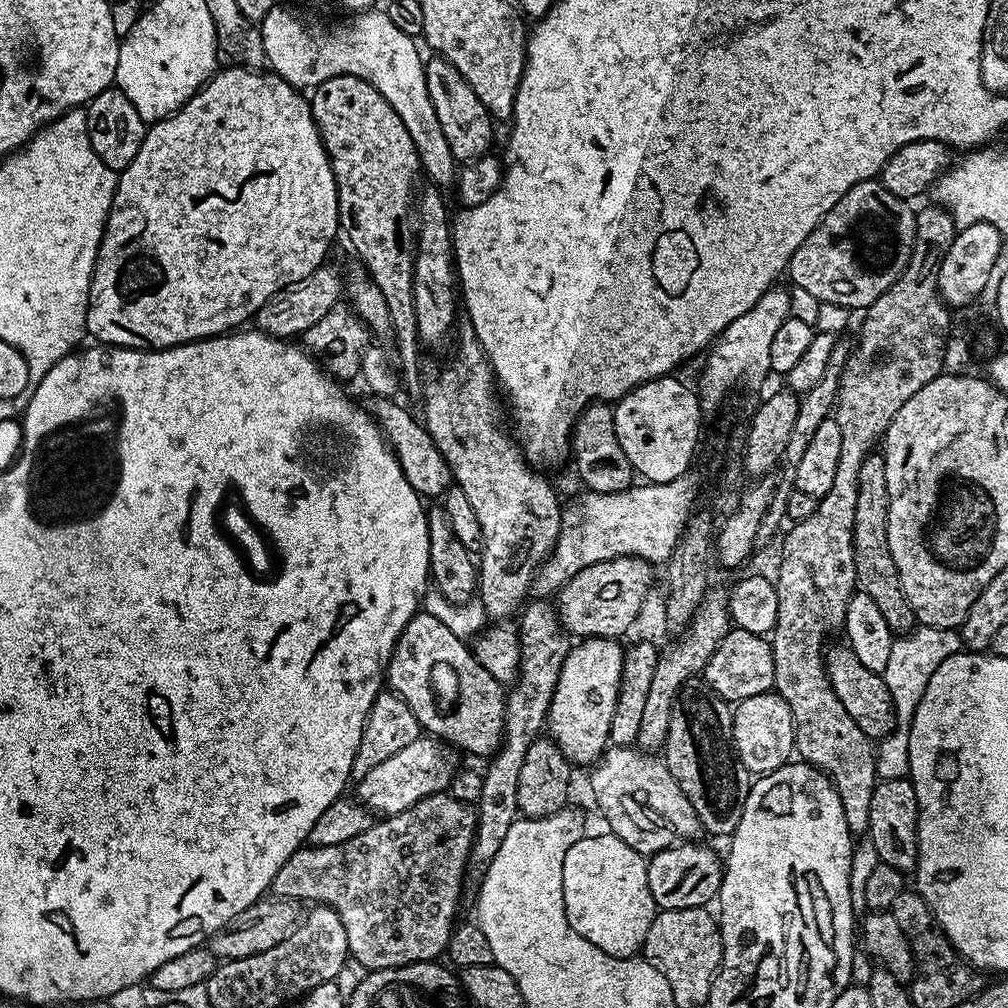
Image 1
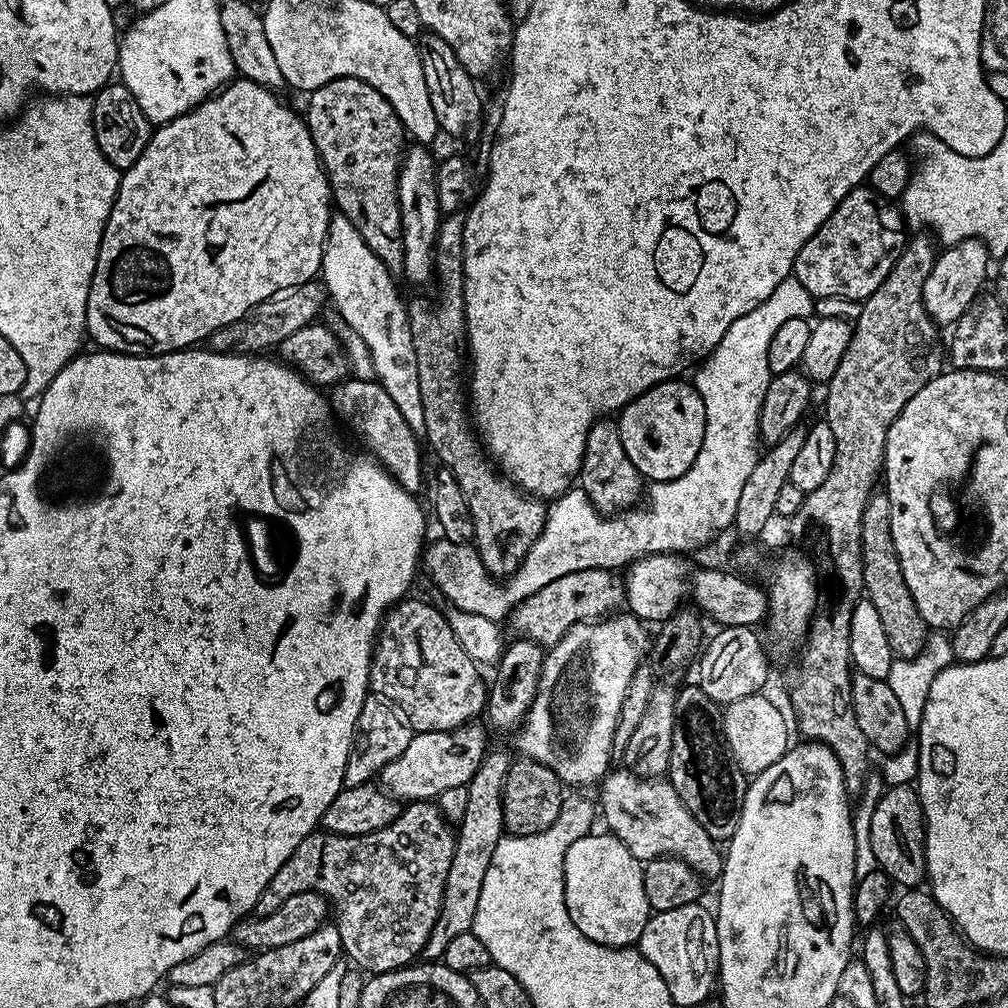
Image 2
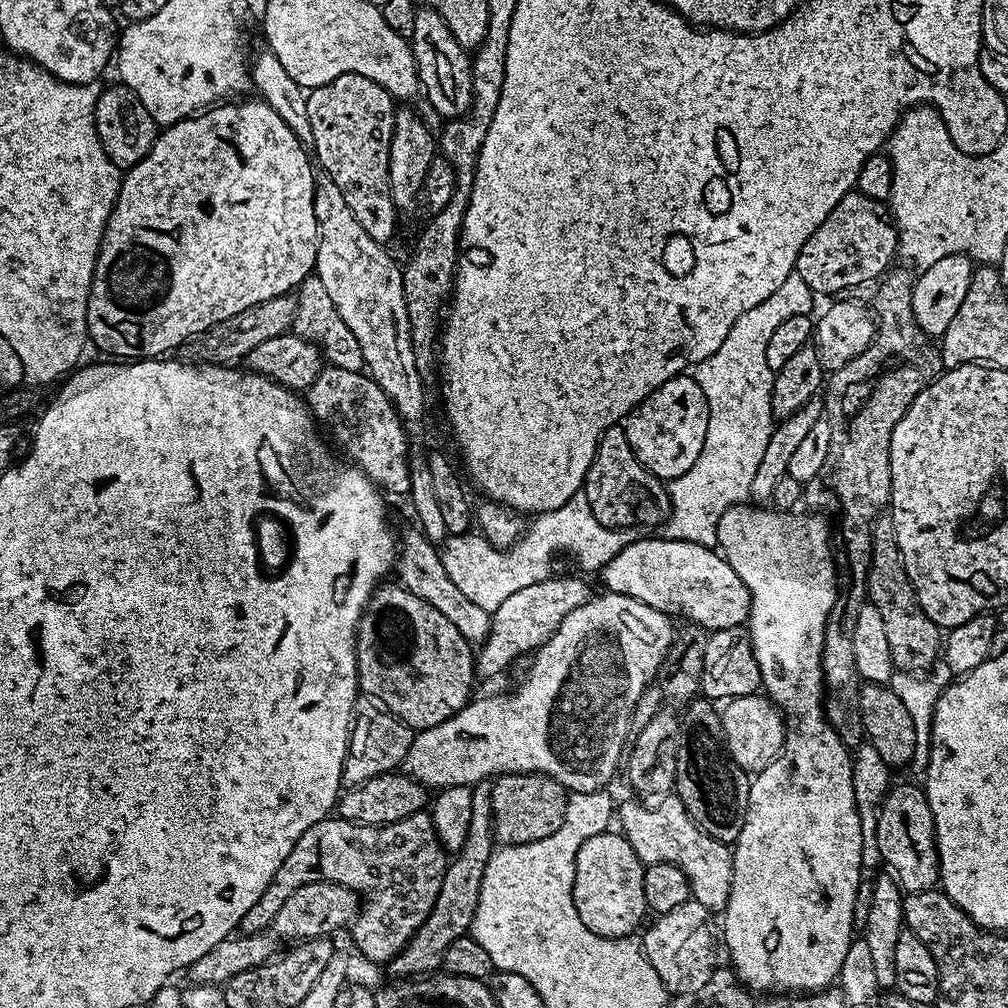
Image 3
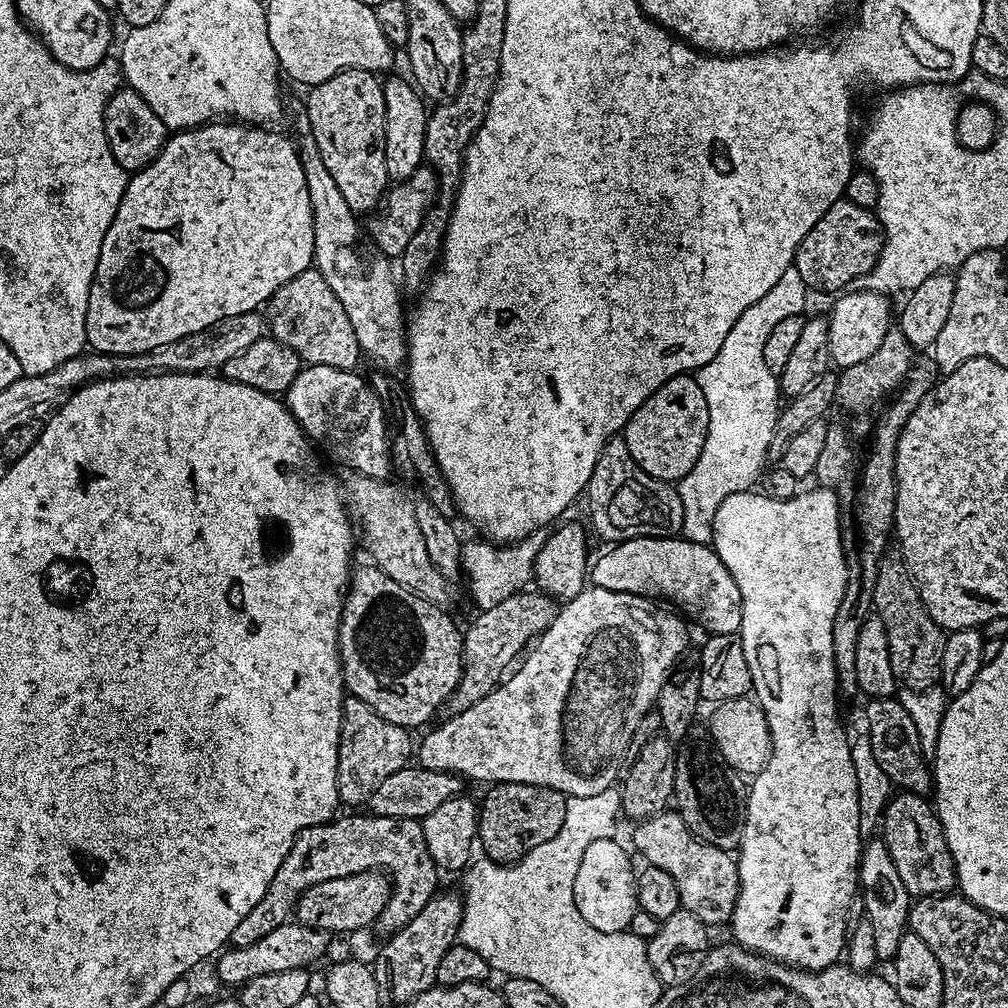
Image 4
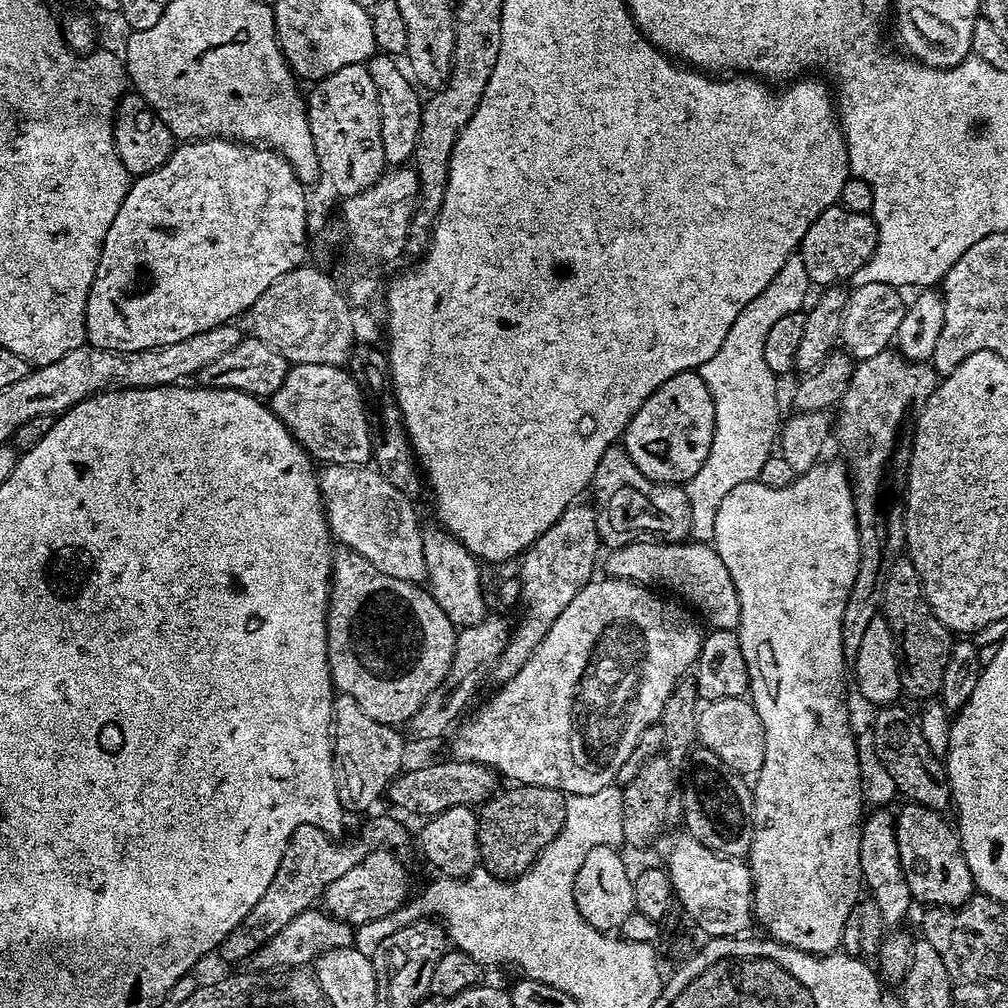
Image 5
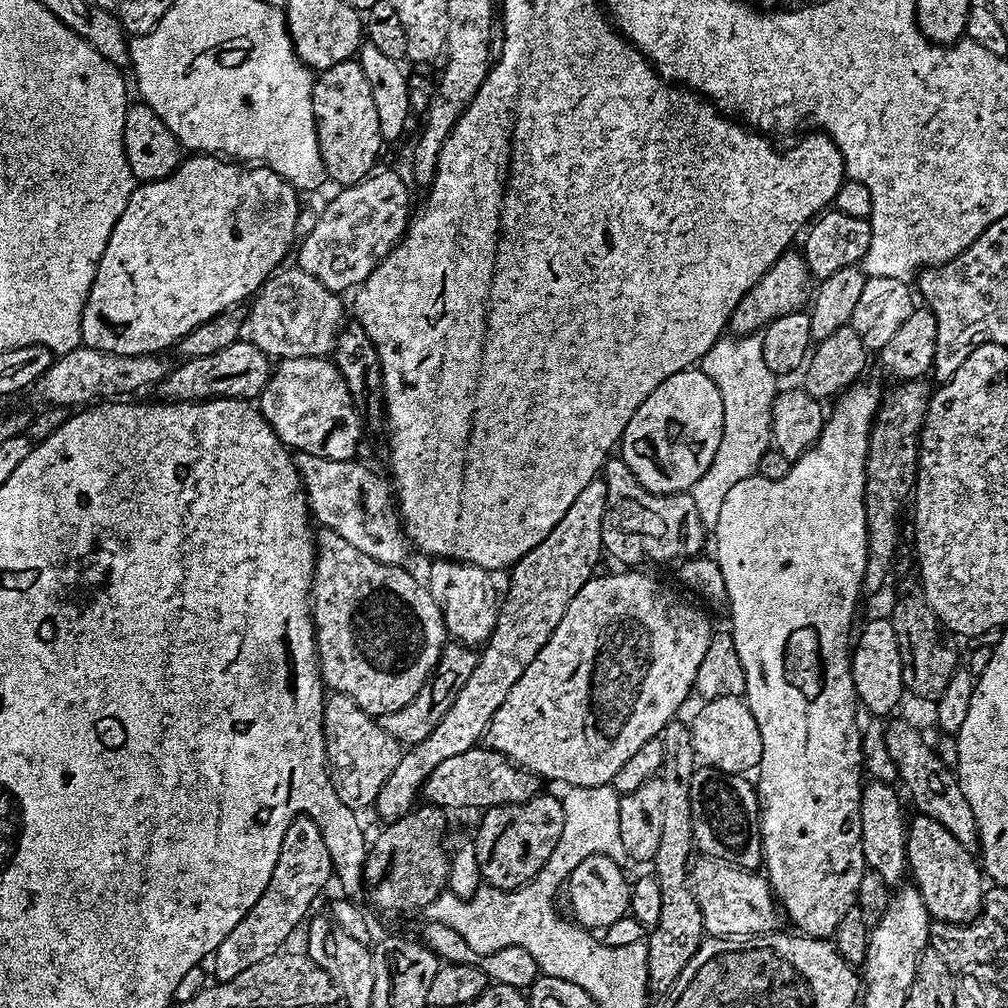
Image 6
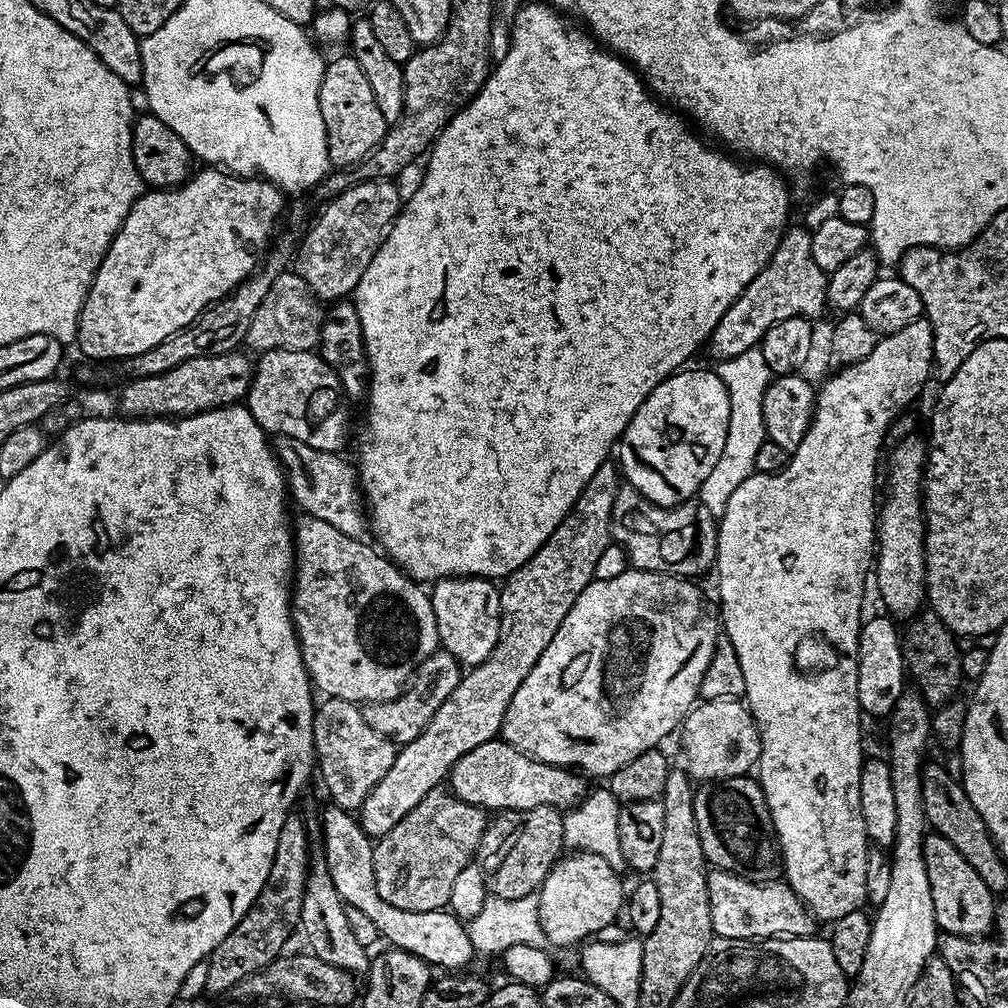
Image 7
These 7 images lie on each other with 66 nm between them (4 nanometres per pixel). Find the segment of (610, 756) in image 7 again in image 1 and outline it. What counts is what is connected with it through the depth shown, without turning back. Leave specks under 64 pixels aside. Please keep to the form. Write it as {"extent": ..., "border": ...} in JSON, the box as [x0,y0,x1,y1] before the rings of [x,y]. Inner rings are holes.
{"extent":[355,636,624,818],"border":[[[603,636],[584,638],[569,647],[566,662],[562,662],[548,707],[546,732],[573,766],[595,765],[609,747],[608,731],[618,702],[624,661],[624,648],[618,645]],[[421,734],[417,740],[410,742],[410,746],[398,750],[398,754],[386,758],[386,762],[374,766],[370,774],[360,779],[355,785],[355,799],[369,812],[384,818],[397,816],[402,810],[410,810],[410,806],[414,806],[422,798],[443,792],[452,783],[452,760],[444,751],[445,745],[439,739]]]}

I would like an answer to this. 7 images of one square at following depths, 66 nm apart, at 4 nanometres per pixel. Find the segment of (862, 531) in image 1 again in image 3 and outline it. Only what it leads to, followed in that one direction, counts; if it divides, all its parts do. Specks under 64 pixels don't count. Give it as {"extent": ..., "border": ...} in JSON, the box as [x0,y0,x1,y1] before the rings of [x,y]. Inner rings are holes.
{"extent":[866,514,942,674],"border":[[[882,514],[872,524],[872,553],[866,600],[874,606],[874,610],[878,610],[882,618],[895,671],[924,674],[941,659],[942,630],[934,622],[930,622],[930,618],[926,618],[926,610],[922,610],[918,602],[914,586],[904,569],[894,522],[888,514]]]}

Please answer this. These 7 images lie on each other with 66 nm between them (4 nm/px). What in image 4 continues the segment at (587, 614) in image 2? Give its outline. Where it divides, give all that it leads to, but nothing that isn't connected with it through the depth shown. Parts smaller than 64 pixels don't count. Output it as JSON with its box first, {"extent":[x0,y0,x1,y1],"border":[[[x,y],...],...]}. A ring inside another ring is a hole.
{"extent":[443,590,557,716],"border":[[[521,590],[510,598],[498,602],[498,606],[477,611],[475,613],[477,616],[473,618],[468,632],[466,628],[463,633],[462,674],[458,686],[444,701],[443,715],[457,716],[462,714],[462,710],[470,710],[474,702],[482,702],[482,698],[486,698],[486,694],[490,694],[496,689],[497,684],[505,679],[506,673],[513,667],[517,657],[539,637],[540,633],[552,625],[557,611],[557,601],[536,590]],[[512,659],[514,659],[513,664]]]}

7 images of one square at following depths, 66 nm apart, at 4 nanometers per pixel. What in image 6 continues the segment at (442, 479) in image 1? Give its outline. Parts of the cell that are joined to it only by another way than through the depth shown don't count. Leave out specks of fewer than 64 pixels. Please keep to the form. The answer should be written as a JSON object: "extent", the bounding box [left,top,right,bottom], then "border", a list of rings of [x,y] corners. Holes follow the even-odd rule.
{"extent":[258,356,362,459],"border":[[[307,356],[306,358],[286,358],[279,361],[273,367],[272,377],[266,382],[266,386],[258,398],[258,407],[260,413],[266,418],[266,422],[274,430],[274,434],[278,434],[278,438],[285,448],[314,454],[318,458],[357,459],[356,451],[360,448],[362,421],[350,398],[350,390],[346,390],[346,382],[342,382],[342,374],[338,374],[336,365],[332,363],[331,359],[323,356]]]}

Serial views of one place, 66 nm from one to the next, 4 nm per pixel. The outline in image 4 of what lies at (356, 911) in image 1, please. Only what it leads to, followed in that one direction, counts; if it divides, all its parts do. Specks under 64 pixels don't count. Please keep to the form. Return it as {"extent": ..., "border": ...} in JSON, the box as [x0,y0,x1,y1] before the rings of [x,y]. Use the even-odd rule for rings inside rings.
{"extent":[230,814,438,947],"border":[[[371,814],[342,816],[329,820],[327,824],[310,826],[296,835],[296,841],[290,846],[286,858],[282,858],[282,866],[278,866],[278,874],[274,874],[266,894],[262,894],[262,902],[258,902],[258,906],[254,906],[254,910],[250,910],[250,914],[246,914],[246,918],[242,918],[242,922],[238,922],[238,926],[234,926],[230,941],[231,947],[253,945],[270,931],[287,923],[303,892],[318,882],[330,882],[330,878],[346,878],[350,874],[362,874],[373,870],[379,870],[390,877],[388,904],[384,907],[384,913],[381,914],[378,921],[378,928],[381,928],[384,934],[397,932],[402,926],[406,926],[406,922],[410,922],[410,918],[414,918],[414,914],[418,914],[418,910],[422,910],[422,906],[429,904],[432,897],[437,895],[436,875],[438,875],[438,869],[427,849],[421,821],[410,818],[399,820],[389,816]]]}

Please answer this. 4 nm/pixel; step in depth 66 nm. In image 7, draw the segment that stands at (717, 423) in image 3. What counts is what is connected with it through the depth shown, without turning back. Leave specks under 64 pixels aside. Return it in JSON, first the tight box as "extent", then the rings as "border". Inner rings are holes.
{"extent":[698,347,774,516],"border":[[[759,347],[746,350],[746,354],[738,354],[726,358],[715,365],[714,371],[726,386],[726,394],[730,394],[730,430],[726,430],[726,446],[722,446],[722,454],[714,470],[702,482],[698,499],[701,504],[716,516],[716,508],[726,510],[726,502],[730,502],[730,494],[746,482],[756,471],[754,457],[766,439],[766,422],[762,418],[762,398],[768,389],[768,383],[774,378],[770,366],[766,366],[766,358],[762,358]]]}

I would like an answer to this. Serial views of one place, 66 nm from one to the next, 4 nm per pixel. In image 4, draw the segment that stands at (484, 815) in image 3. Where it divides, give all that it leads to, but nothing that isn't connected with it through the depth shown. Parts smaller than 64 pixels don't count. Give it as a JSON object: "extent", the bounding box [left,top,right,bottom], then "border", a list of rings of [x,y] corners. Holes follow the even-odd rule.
{"extent":[374,891,464,1006],"border":[[[441,891],[406,926],[391,933],[384,945],[379,945],[374,956],[374,971],[378,982],[378,994],[385,1005],[403,1006],[427,988],[436,984],[438,962],[446,954],[446,950],[457,943],[464,902],[459,895]]]}

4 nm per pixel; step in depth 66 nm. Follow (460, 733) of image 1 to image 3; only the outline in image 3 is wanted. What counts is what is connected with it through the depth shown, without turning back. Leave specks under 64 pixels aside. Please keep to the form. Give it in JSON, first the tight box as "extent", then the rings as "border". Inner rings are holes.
{"extent":[356,583,473,730],"border":[[[399,583],[387,584],[377,587],[372,593],[356,628],[356,669],[360,692],[373,696],[389,712],[399,716],[403,724],[408,724],[414,730],[438,726],[438,722],[446,722],[446,718],[458,714],[458,710],[465,708],[473,699],[473,645],[429,602],[415,597]]]}

